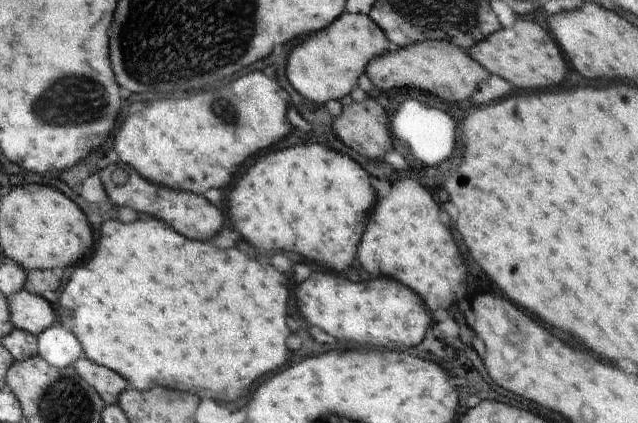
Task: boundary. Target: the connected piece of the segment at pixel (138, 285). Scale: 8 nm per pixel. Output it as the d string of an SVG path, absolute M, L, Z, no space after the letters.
M157 218L137 220L133 224L121 224L119 220L107 220L99 228L99 242L95 246L95 252L91 256L91 262L87 260L83 266L79 266L71 280L67 282L58 304L61 325L69 330L81 344L84 356L94 364L105 366L107 369L117 372L132 387L139 391L147 391L155 386L167 386L175 390L185 390L189 394L195 394L199 398L213 398L221 402L235 402L239 400L259 378L261 374L271 374L277 368L281 368L289 356L287 338L291 334L287 326L287 302L289 302L289 288L287 288L287 276L279 274L273 266L263 264L255 258L247 258L237 248L219 250L213 248L209 242L201 240L189 240L175 232L167 222Z

